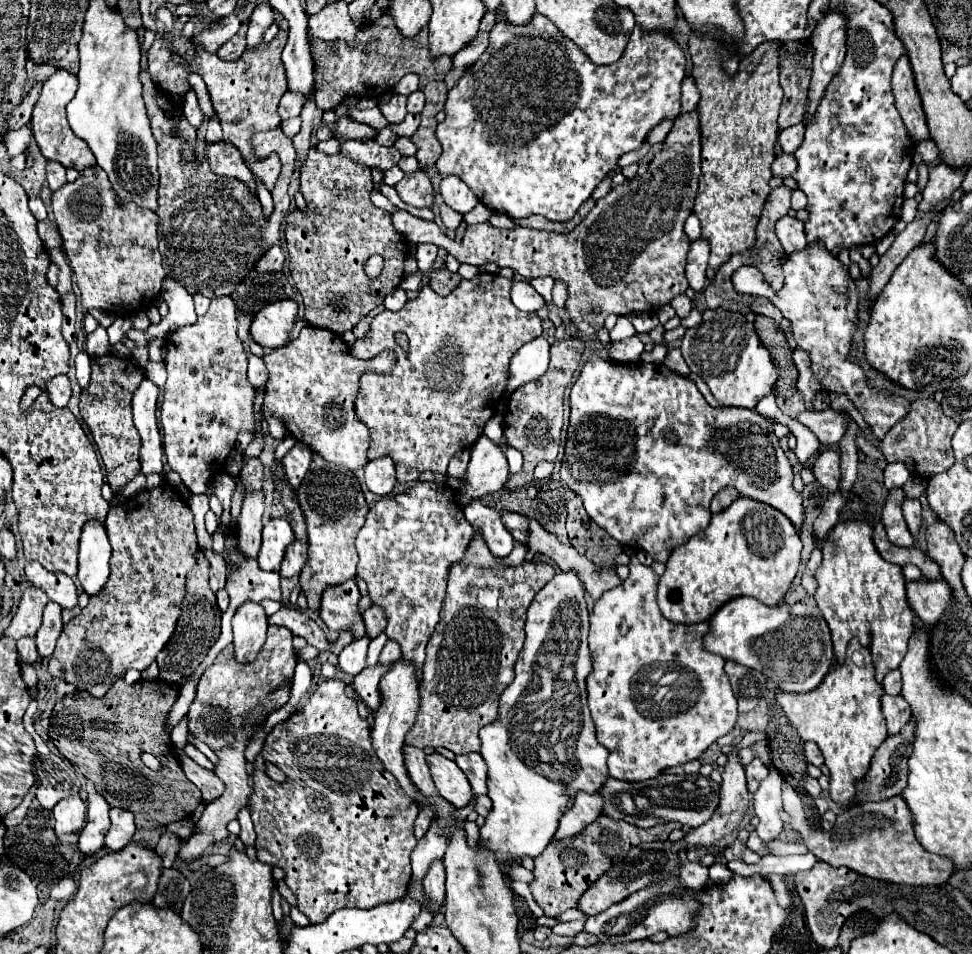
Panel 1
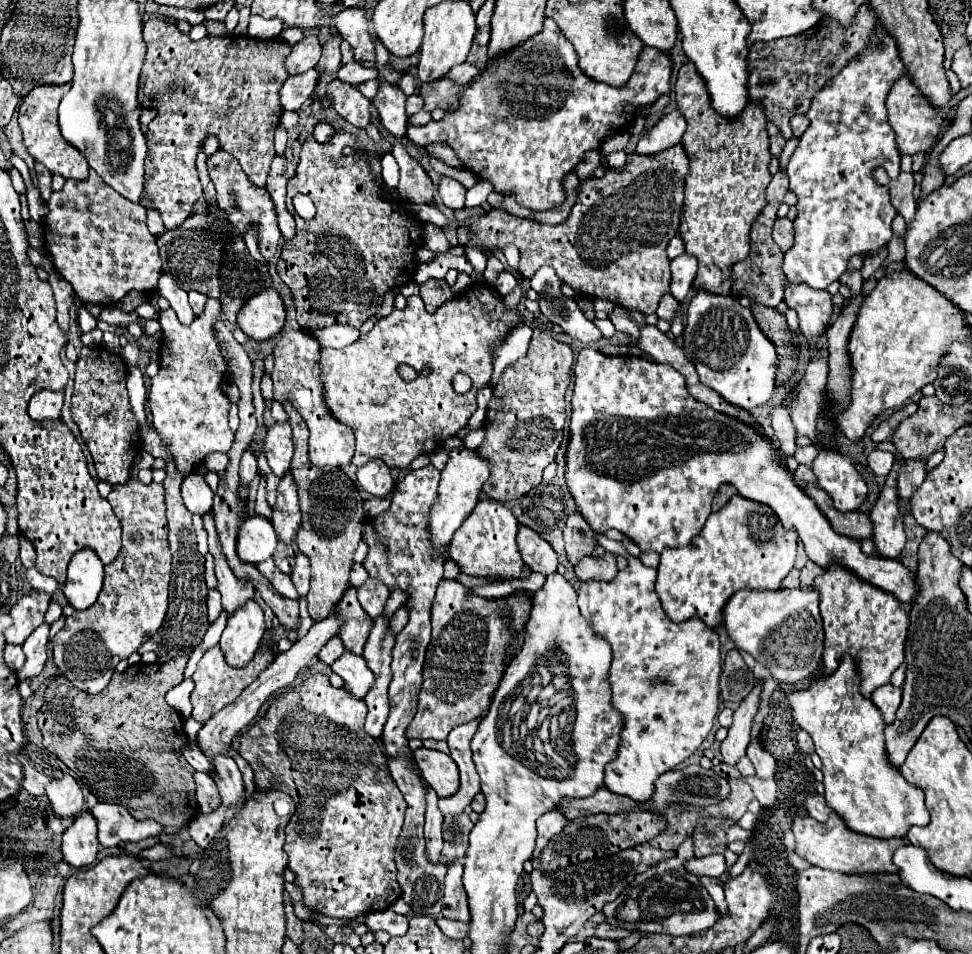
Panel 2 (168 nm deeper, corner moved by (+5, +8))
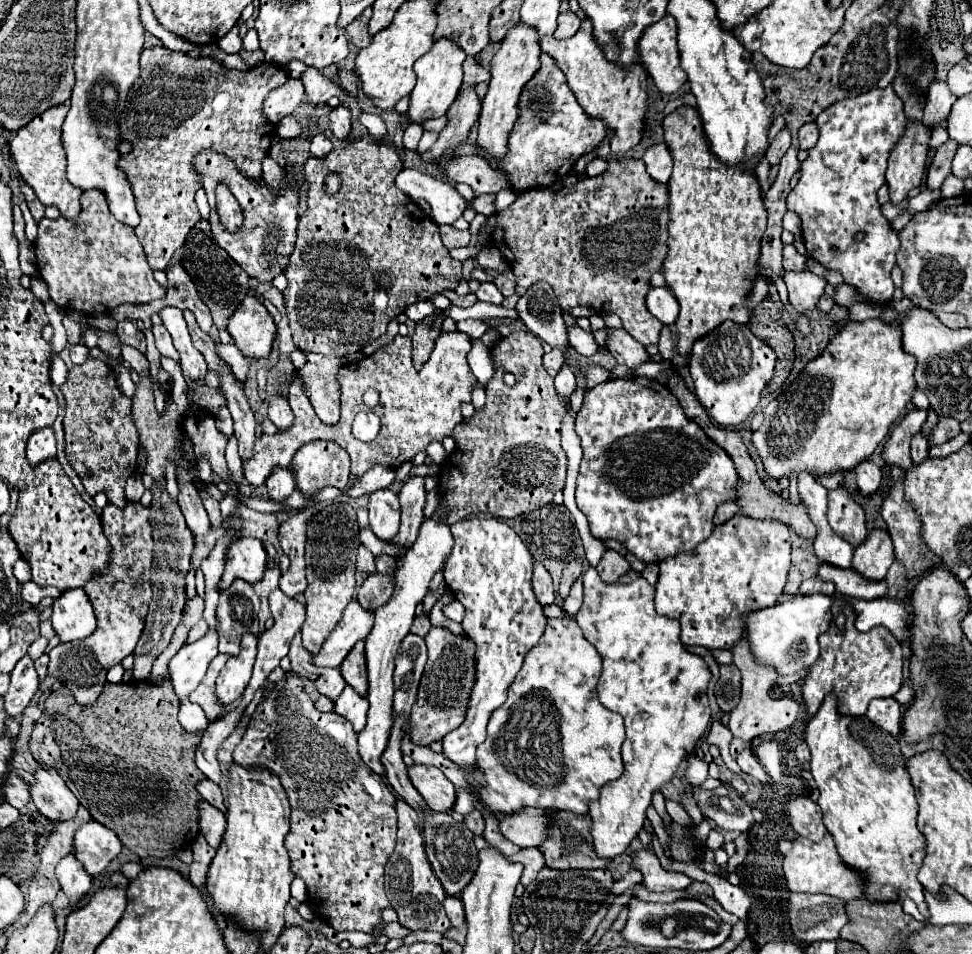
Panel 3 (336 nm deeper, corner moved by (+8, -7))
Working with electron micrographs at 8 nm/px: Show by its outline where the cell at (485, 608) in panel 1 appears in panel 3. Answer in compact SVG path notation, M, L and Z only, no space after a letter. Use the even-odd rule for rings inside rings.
M431 627L425 643L429 659L419 683L415 707L411 709L411 741L423 747L443 739L449 731L463 723L475 679L475 645L467 637L455 637L447 629Z

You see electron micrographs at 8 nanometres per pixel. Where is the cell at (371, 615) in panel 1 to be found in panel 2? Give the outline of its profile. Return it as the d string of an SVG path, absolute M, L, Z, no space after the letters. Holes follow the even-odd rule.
M368 578L366 584L358 588L358 600L360 600L364 612L372 620L376 620L384 612L384 606L386 606L388 596L390 596L388 588L382 582L378 582L378 580L370 580Z

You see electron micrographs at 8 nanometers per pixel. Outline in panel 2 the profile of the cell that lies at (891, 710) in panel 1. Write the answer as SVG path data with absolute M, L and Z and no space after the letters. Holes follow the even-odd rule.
M884 684L884 686L874 690L872 702L880 708L880 712L884 716L884 722L890 724L894 720L894 714L898 710L900 702L902 702L902 690L892 686L892 684Z

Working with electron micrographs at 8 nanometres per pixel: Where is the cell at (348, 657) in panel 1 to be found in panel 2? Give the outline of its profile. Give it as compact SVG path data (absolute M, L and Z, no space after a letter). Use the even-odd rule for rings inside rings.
M346 650L332 666L332 672L336 672L346 684L344 688L354 696L354 698L364 698L370 686L374 684L374 676L366 664L364 656L354 656L350 650Z

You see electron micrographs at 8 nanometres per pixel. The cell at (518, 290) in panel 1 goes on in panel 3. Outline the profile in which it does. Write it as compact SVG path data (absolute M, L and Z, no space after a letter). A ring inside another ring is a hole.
M481 283L479 289L475 291L475 295L479 301L487 301L487 303L495 303L495 305L501 305L501 301L503 301L501 291L493 283Z

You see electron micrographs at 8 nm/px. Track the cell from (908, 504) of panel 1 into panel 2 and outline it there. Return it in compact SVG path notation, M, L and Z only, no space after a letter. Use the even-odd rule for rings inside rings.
M906 460L906 466L900 470L898 476L898 496L902 502L910 502L910 496L920 488L926 478L922 460Z

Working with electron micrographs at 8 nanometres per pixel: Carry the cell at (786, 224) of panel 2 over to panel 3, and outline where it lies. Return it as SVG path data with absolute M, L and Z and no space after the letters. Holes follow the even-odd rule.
M793 245L783 247L783 269L785 271L803 271L805 269L805 257L799 255Z

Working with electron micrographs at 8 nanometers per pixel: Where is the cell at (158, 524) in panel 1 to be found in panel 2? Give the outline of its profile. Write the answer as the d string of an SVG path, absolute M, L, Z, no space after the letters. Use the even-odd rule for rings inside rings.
M132 480L112 486L108 502L122 524L122 548L104 568L104 588L96 604L68 616L64 628L52 638L52 658L56 668L76 688L88 694L102 692L108 686L116 664L126 660L150 640L154 632L158 632L166 616L172 572L164 486Z

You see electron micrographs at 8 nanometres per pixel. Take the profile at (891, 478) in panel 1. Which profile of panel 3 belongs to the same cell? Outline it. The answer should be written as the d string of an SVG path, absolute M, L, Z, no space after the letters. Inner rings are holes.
M863 461L859 463L855 469L855 481L857 481L857 487L863 495L871 495L879 489L879 483L881 483L881 469L871 463L871 461Z

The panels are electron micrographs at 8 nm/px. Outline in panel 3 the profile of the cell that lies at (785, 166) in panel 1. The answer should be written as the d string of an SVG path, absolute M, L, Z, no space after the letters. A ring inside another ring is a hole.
M783 127L777 137L773 139L771 147L767 149L767 161L771 165L777 165L781 161L781 157L785 155L785 151L789 149L789 143L791 143L791 133L789 133L789 127Z

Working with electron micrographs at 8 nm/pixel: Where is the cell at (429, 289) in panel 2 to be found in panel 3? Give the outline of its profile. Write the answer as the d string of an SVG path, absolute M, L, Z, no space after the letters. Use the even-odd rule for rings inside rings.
M443 313L439 317L425 317L423 321L417 323L415 335L411 337L411 341L413 341L411 359L413 359L413 365L417 371L419 371L419 367L423 367L423 363L429 359L429 355L435 347L435 339L441 333L441 319L443 319Z

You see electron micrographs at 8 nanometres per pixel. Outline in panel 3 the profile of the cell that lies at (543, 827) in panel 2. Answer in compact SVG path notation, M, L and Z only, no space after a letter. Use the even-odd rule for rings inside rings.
M529 847L529 849L521 849L519 853L515 853L511 857L511 863L521 863L525 867L521 875L521 885L527 887L537 877L537 873L543 869L545 859L537 847Z

